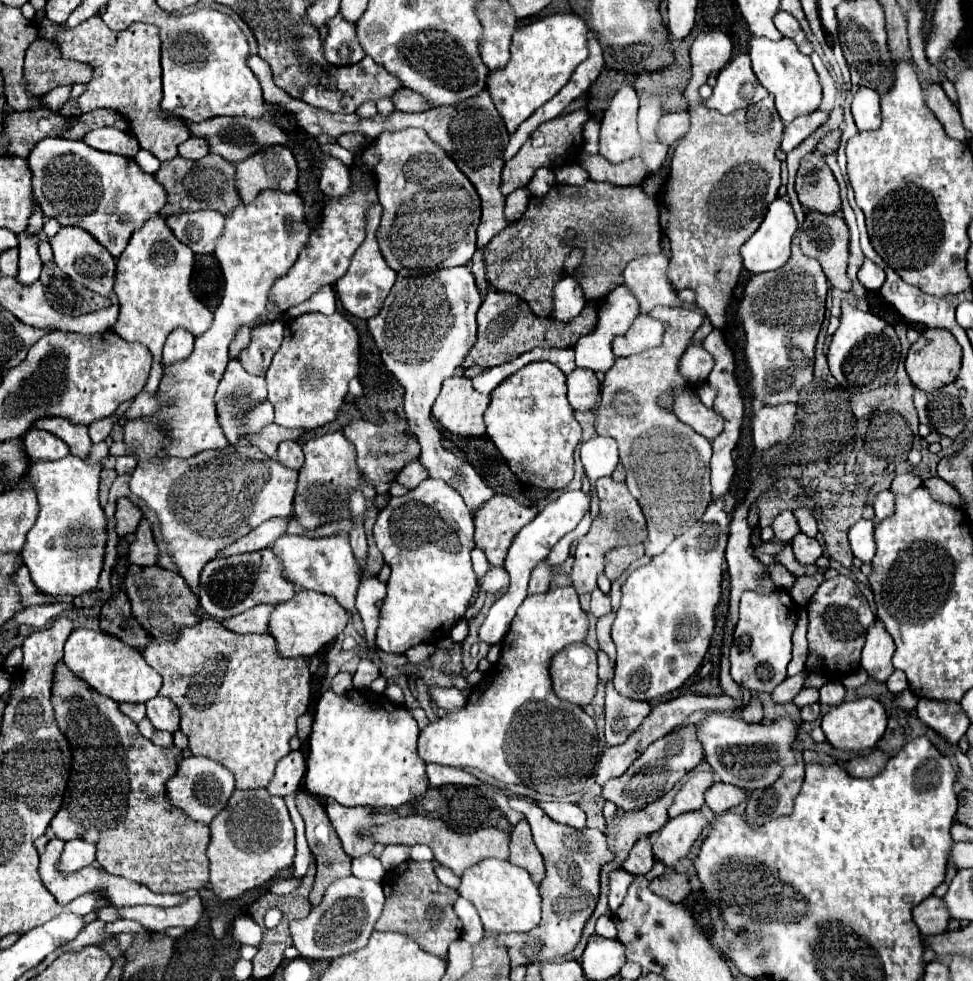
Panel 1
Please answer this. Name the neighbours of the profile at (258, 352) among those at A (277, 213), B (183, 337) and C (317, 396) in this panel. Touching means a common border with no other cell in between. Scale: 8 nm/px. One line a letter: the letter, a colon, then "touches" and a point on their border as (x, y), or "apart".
A: touches (268, 322)
B: apart
C: touches (276, 349)

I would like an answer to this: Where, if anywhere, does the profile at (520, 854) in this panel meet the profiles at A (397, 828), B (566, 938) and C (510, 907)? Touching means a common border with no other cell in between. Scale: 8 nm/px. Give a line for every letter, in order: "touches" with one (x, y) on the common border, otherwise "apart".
A: touches (509, 845)
B: touches (535, 842)
C: touches (525, 869)

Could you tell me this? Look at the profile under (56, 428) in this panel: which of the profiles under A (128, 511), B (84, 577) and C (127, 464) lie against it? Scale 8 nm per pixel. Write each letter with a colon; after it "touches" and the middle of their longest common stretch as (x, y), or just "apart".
A: apart
B: touches (77, 456)
C: apart

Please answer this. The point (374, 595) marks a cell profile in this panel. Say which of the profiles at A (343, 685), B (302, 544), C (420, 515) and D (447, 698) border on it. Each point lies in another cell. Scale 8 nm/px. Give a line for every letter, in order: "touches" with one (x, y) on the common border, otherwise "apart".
A: apart
B: touches (356, 593)
C: touches (379, 609)
D: apart

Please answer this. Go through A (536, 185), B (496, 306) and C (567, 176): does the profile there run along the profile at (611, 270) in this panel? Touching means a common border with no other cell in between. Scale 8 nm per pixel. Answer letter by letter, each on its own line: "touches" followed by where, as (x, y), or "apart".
A: touches (545, 194)
B: touches (521, 299)
C: touches (573, 185)

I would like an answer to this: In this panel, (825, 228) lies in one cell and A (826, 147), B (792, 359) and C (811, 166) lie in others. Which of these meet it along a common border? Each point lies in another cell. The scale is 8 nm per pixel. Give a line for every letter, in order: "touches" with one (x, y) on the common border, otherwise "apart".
A: apart
B: touches (817, 261)
C: touches (823, 212)

